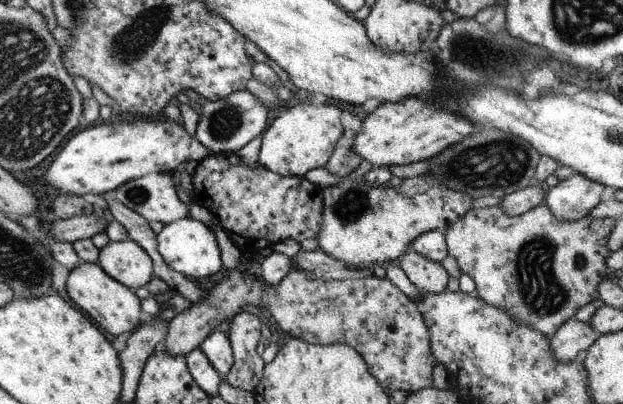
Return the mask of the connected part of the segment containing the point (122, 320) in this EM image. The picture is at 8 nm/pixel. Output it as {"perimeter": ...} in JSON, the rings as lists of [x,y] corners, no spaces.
{"perimeter":[[[97,262],[76,265],[68,276],[66,291],[76,307],[88,312],[88,316],[92,316],[92,320],[96,320],[96,324],[100,324],[100,328],[104,328],[112,336],[117,337],[124,332],[130,334],[140,326],[143,306],[140,306],[138,296],[132,290],[128,290],[127,285],[108,276]]]}

